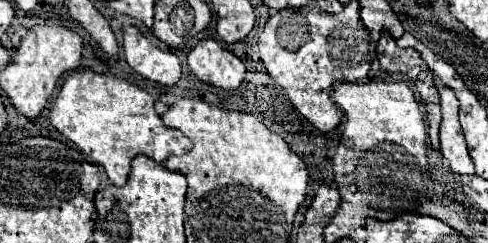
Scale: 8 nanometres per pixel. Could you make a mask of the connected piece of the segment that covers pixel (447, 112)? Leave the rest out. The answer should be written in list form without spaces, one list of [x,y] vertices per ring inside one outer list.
[[[434,80],[434,86],[440,92],[440,108],[442,108],[442,122],[440,122],[440,154],[450,162],[450,170],[456,174],[472,174],[472,158],[466,148],[466,140],[458,120],[458,100],[454,92],[442,84],[442,80]]]

